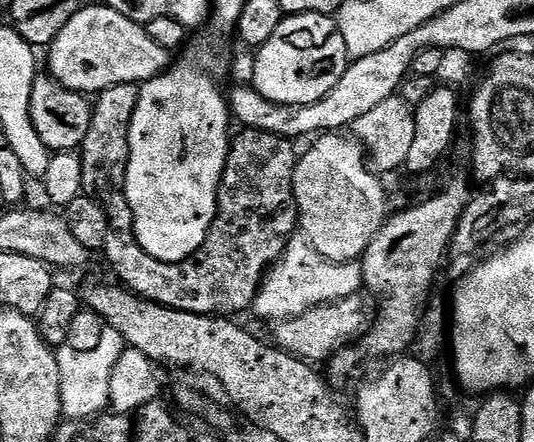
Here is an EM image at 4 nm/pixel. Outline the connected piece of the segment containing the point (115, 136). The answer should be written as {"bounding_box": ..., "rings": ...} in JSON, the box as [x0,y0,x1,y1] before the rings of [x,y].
{"bounding_box":[79,84,138,231],"rings":[[[119,84],[96,95],[92,103],[93,115],[87,136],[81,141],[79,153],[83,164],[83,190],[105,209],[110,227],[114,231],[133,229],[133,218],[128,198],[125,195],[125,173],[129,160],[128,129],[135,112],[138,87],[134,84]]]}

